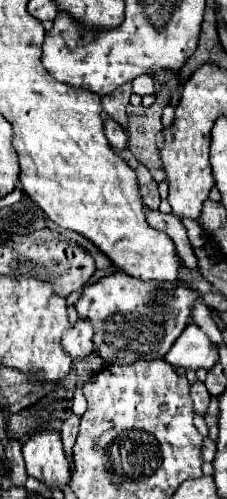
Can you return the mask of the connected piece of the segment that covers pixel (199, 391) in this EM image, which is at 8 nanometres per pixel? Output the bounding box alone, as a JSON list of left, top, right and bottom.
[191,381,211,417]

